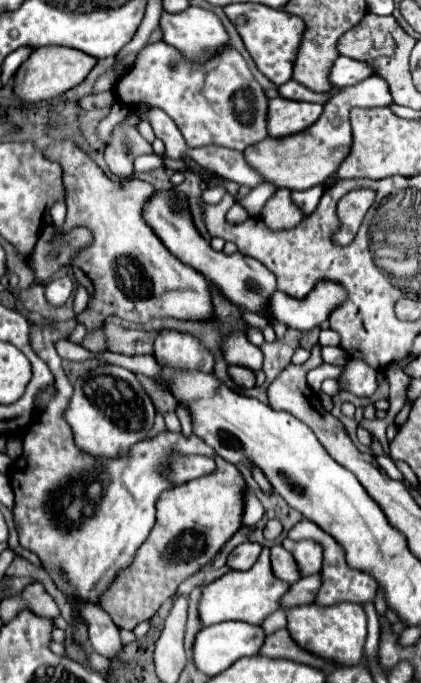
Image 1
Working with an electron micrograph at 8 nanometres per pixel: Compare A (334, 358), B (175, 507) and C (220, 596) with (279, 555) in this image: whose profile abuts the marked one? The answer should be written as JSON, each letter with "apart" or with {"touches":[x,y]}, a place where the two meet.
{"A":"apart","B":"apart","C":{"touches":[274,572]}}

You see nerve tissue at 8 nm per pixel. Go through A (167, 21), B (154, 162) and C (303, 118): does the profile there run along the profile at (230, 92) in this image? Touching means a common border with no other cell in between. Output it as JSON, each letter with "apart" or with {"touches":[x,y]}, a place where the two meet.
{"A":{"touches":[192,62]},"B":"apart","C":{"touches":[267,119]}}

